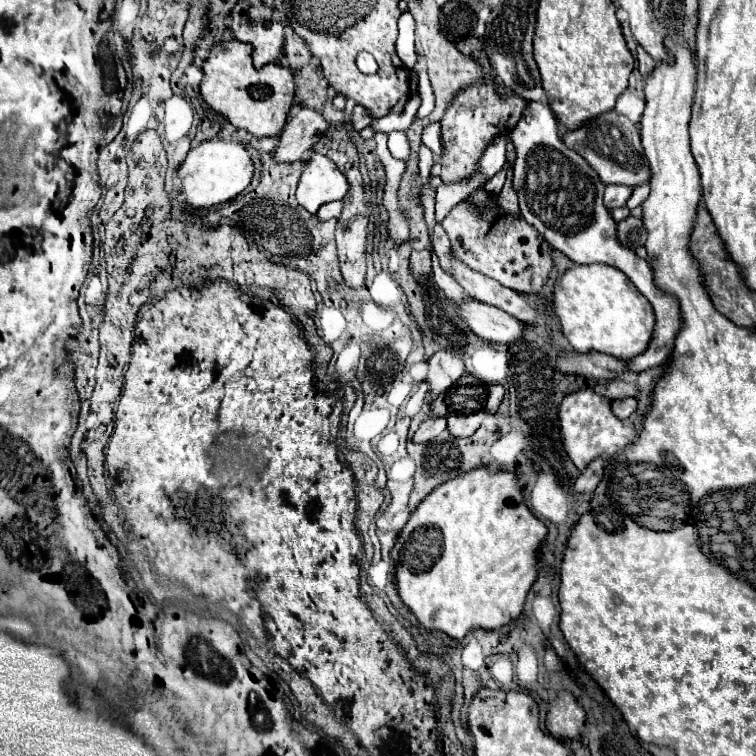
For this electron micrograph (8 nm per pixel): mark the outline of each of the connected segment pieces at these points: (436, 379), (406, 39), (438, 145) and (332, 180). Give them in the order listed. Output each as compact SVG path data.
M440 350L428 360L428 376L426 384L430 386L430 394L446 392L462 374L464 374L464 362L454 356L452 352Z
M402 12L398 20L398 40L396 54L406 68L414 68L416 52L414 52L414 20L410 12Z
M432 122L424 128L422 132L422 142L434 152L434 154L440 154L442 150L442 142L440 142L440 122Z
M312 152L310 160L304 164L296 200L302 208L306 208L310 214L314 214L322 204L332 200L342 200L348 192L348 180L346 176L336 168L336 164L318 154Z

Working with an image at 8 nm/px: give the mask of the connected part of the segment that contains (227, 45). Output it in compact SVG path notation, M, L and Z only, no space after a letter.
M228 40L216 44L202 64L202 84L200 94L204 102L220 116L224 116L232 126L248 130L252 136L278 136L288 118L288 110L294 104L294 76L288 68L280 64L266 64L254 68L250 58L252 46Z

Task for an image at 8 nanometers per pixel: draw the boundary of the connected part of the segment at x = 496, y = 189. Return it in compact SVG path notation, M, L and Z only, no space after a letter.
M500 170L492 180L488 180L488 192L492 194L492 196L498 196L500 194L500 190L502 190L502 186L504 186L504 178L506 176L506 172L504 170Z

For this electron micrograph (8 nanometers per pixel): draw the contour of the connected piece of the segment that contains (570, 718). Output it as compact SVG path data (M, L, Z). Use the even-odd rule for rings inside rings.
M560 692L556 696L554 708L548 712L546 728L556 738L578 740L582 736L586 724L586 714L582 706L574 700L570 692Z

